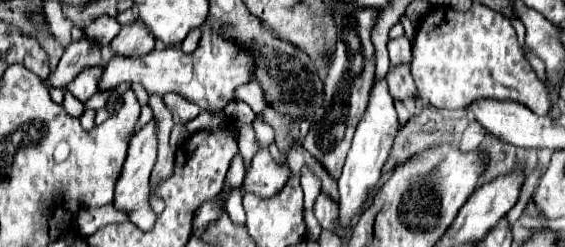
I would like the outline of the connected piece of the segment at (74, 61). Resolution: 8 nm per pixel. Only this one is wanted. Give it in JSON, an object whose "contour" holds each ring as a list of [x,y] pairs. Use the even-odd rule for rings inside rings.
{"contour":[[[83,35],[79,41],[67,45],[55,73],[51,75],[51,85],[63,89],[83,67],[89,65],[99,65],[99,43]]]}

